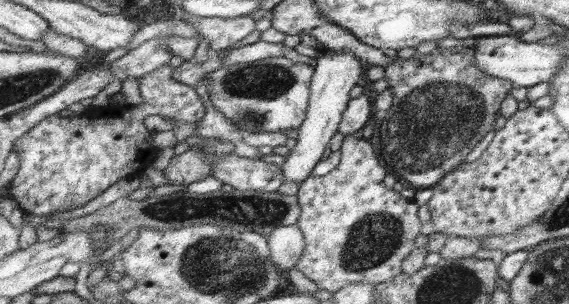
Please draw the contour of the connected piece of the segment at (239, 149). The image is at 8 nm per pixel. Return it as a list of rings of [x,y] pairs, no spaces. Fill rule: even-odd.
[[[206,73],[204,79],[200,80],[194,86],[205,106],[205,113],[198,127],[194,130],[194,135],[232,142],[235,147],[235,150],[233,151],[234,154],[240,155],[241,157],[260,160],[259,157],[262,154],[257,151],[257,148],[248,146],[243,141],[244,133],[240,128],[214,107],[210,99],[210,90],[207,87],[211,80],[208,79],[209,75],[210,73]]]

